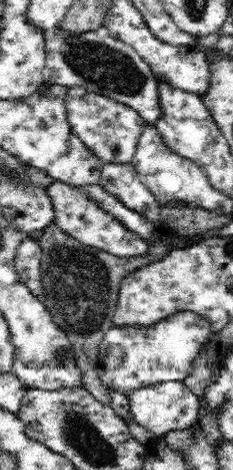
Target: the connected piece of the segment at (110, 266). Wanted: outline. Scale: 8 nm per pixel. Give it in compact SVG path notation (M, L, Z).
M53 222L37 238L41 247L40 273L46 298L43 300L55 324L67 335L73 345L73 356L81 368L83 382L101 382L98 368L93 368L99 358L99 346L108 330L115 324L119 285L130 274L164 258L171 249L149 244L150 256L141 259L120 259L117 256L87 247L73 236L60 231Z

